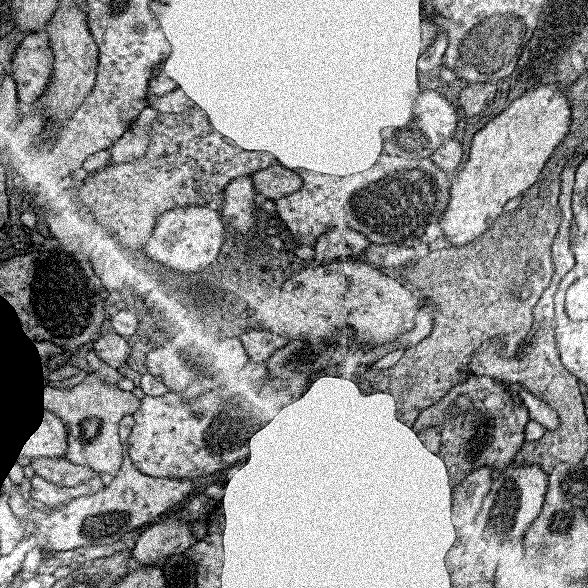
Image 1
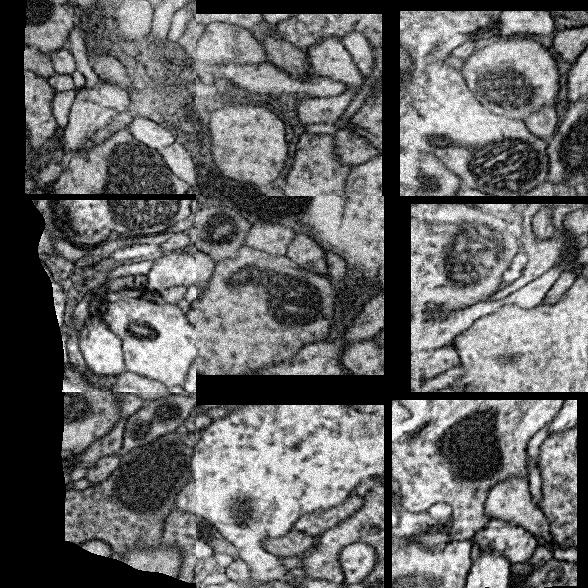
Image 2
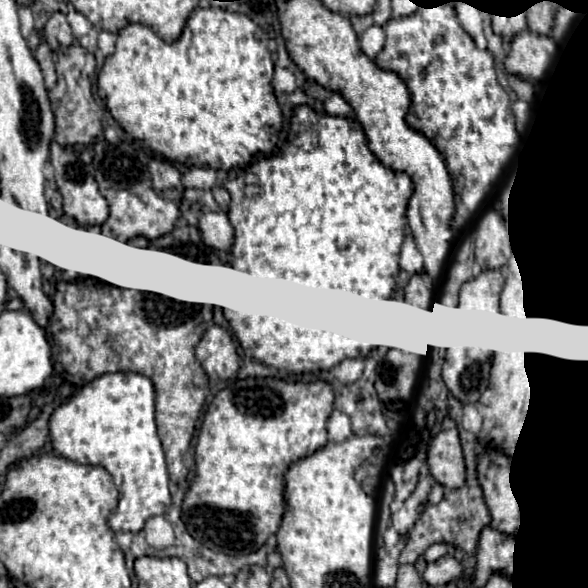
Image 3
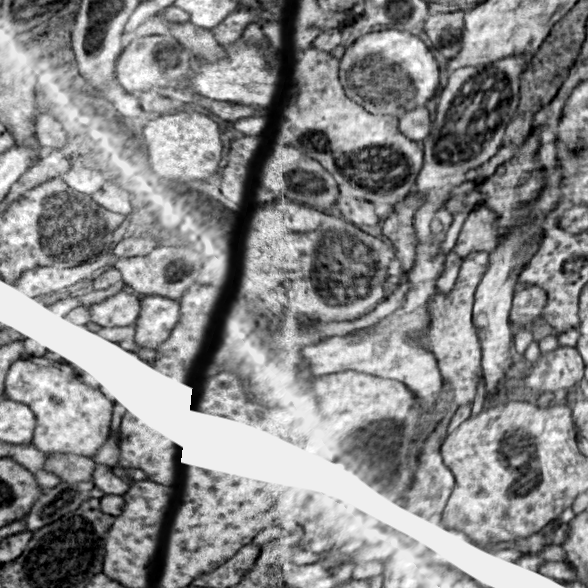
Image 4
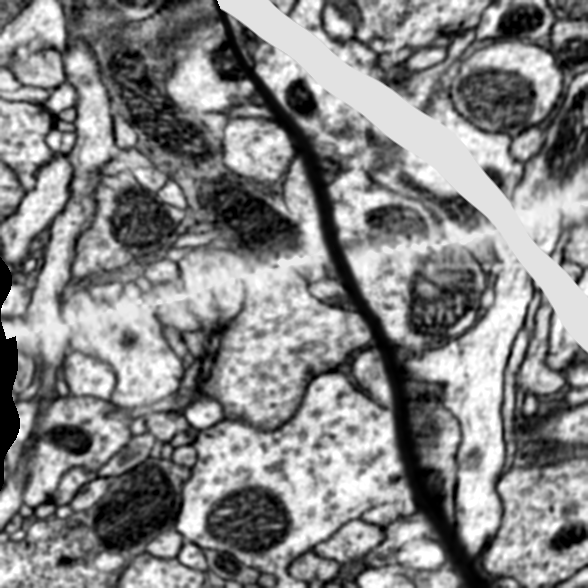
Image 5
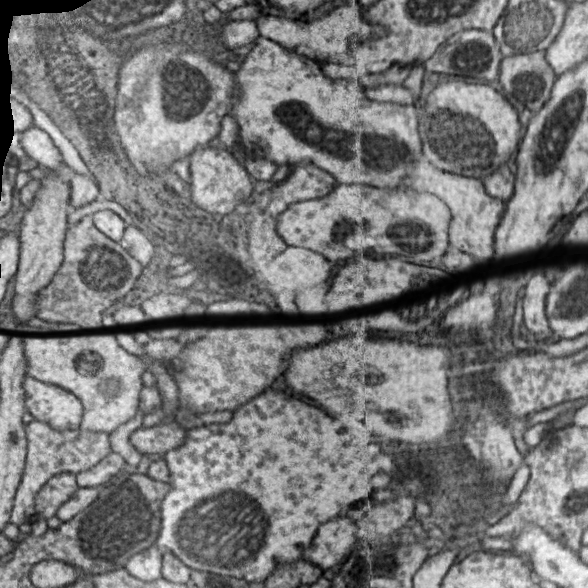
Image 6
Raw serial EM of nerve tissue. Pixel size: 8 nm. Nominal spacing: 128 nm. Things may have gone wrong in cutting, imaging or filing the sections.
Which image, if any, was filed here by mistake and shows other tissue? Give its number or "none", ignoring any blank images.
3

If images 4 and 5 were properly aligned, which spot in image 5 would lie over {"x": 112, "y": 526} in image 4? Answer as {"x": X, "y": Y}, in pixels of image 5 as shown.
{"x": 186, "y": 476}

